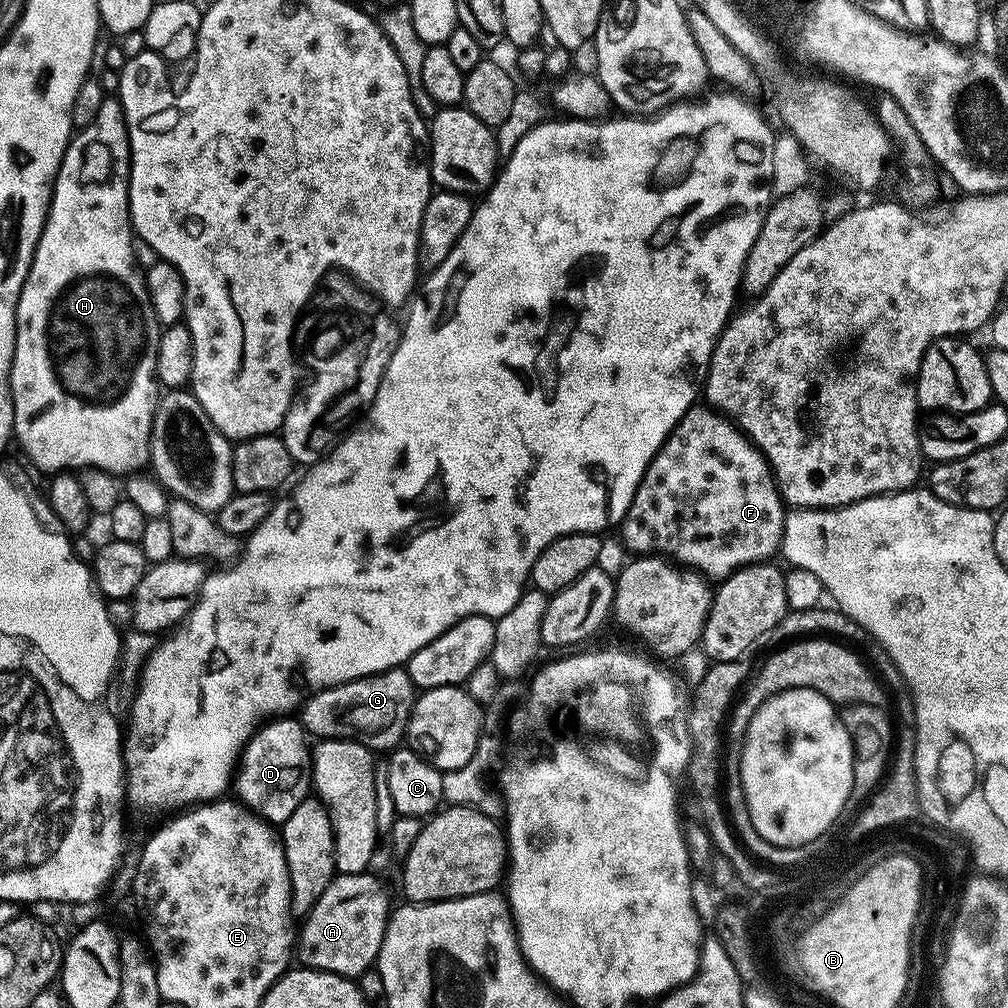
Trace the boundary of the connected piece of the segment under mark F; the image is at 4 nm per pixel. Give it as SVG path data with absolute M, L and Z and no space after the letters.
M693 406L674 426L650 462L630 510L619 521L620 536L632 554L663 554L719 582L748 564L763 564L780 551L786 505L768 459L724 413L711 406Z

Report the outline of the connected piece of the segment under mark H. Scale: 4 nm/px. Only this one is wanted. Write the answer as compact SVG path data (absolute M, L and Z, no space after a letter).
M106 98L102 102L102 106L98 106L98 114L94 114L94 122L90 122L85 128L79 129L73 135L72 141L68 143L66 154L62 158L62 166L56 175L56 185L52 188L52 204L48 207L48 217L44 223L44 229L40 235L38 246L34 250L34 258L32 265L28 271L26 282L20 291L18 298L18 306L16 307L16 345L14 346L14 358L12 359L12 371L10 379L12 382L12 405L14 406L14 429L15 443L20 443L20 448L47 474L59 474L65 470L79 470L81 468L101 468L107 472L115 472L117 477L124 478L129 474L135 474L149 467L152 455L150 454L150 434L152 433L152 423L154 422L154 414L156 413L156 402L162 395L162 385L156 375L156 347L160 345L161 325L156 319L156 315L152 309L152 303L148 297L148 282L145 273L139 264L136 263L134 250L132 249L132 241L134 233L132 230L132 219L128 217L128 175L130 174L130 150L128 149L128 131L126 130L126 122L124 121L124 111L120 105L119 99Z

